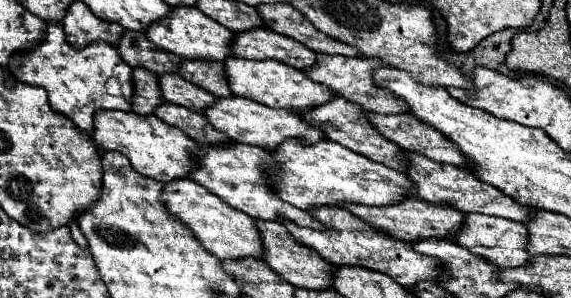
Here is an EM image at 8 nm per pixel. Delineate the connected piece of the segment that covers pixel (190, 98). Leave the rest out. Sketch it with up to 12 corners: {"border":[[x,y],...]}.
{"border":[[161,74],[167,102],[201,112],[217,100],[179,74]]}

